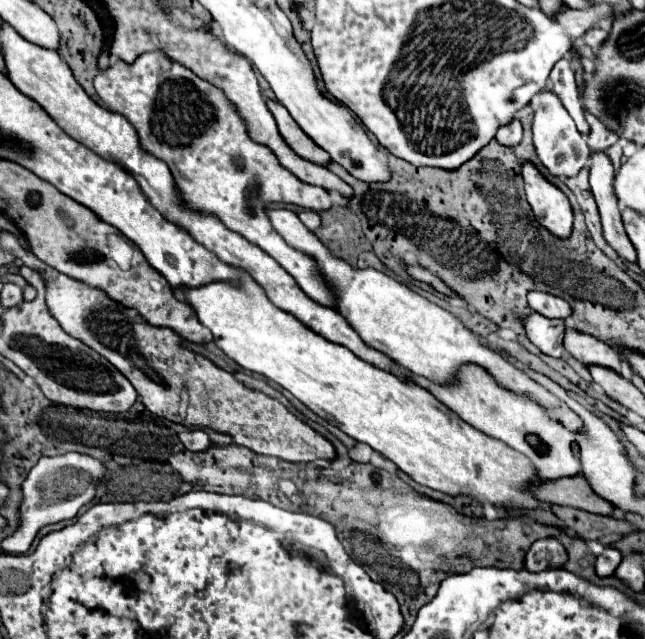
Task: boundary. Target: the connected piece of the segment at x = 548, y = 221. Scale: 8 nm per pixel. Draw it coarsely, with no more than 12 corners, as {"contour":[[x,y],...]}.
{"contour":[[530,162],[522,178],[536,222],[570,238],[572,208]]}

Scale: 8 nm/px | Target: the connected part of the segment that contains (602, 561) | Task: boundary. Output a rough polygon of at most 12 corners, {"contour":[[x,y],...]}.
{"contour":[[606,546],[596,560],[596,574],[612,576],[622,556]]}

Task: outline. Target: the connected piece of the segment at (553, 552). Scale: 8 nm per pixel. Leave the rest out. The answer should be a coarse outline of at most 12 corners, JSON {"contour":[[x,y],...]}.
{"contour":[[536,540],[524,556],[528,572],[560,568],[564,546]]}

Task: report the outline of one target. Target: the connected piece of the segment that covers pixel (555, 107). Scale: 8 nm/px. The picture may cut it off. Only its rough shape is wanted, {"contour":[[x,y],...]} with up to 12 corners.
{"contour":[[540,92],[532,122],[544,168],[570,178],[586,166],[576,132],[554,92]]}

